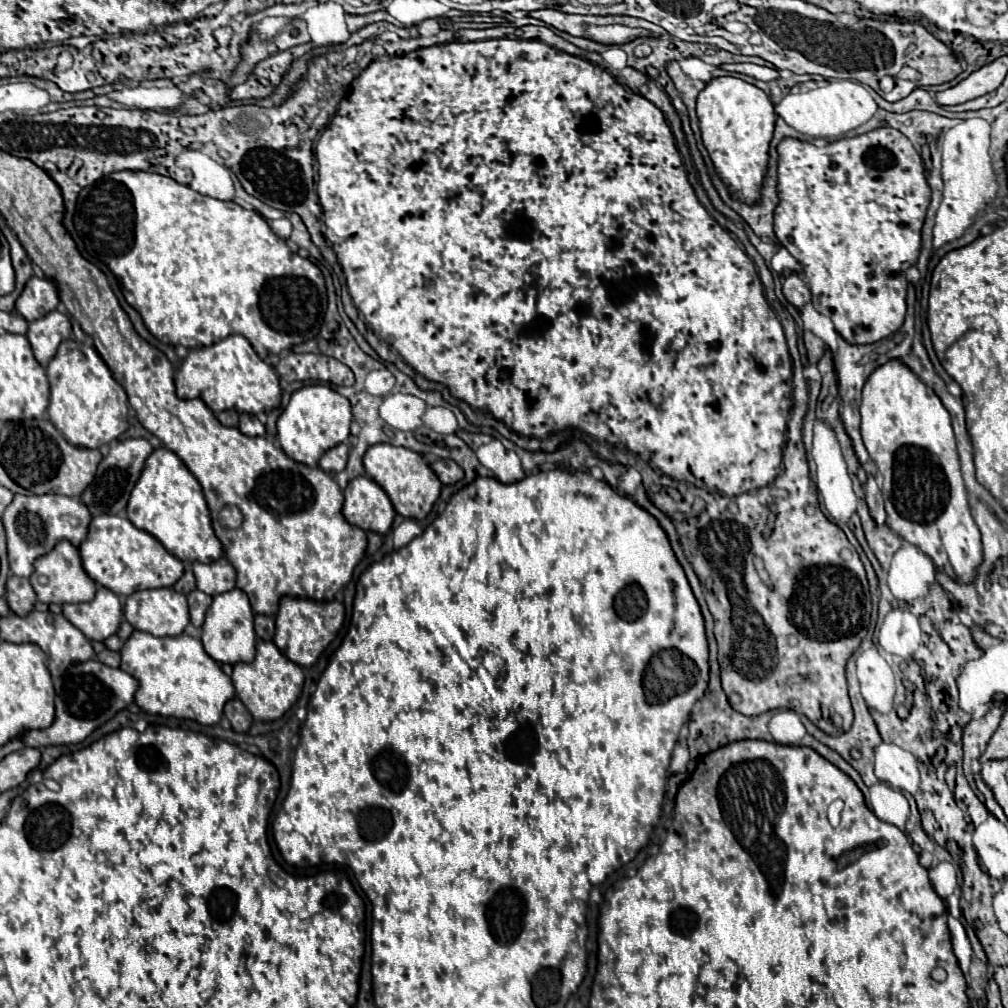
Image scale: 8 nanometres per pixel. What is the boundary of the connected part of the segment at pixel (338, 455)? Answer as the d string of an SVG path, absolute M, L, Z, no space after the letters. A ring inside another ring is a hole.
M341 443L341 445L329 449L329 451L321 457L319 467L321 467L323 471L327 471L327 473L339 473L339 471L345 469L347 457L349 457L349 449L347 449L345 443Z

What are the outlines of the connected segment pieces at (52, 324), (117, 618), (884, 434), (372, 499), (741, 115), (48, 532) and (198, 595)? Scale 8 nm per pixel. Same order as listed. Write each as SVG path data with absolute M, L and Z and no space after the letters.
M51 311L45 317L31 321L27 331L27 339L33 347L35 359L41 365L49 363L59 343L63 339L69 339L69 335L71 335L71 321L65 313L59 313L59 311Z
M107 587L97 589L97 597L89 603L63 605L63 615L91 641L105 641L121 623L123 607L119 597Z
M889 359L865 381L861 435L883 477L887 525L929 555L937 569L959 583L971 583L983 549L981 533L967 505L951 415L935 391L921 383L901 359Z
M367 475L349 481L345 487L343 517L365 531L385 535L391 531L395 509L387 493Z
M715 77L705 83L705 89L697 95L697 117L703 145L733 197L745 203L757 203L775 125L775 111L769 95L739 77Z
M15 495L3 513L3 525L7 531L9 565L13 575L31 577L33 561L53 549L59 539L69 539L75 547L85 541L89 531L89 509L77 497L65 495Z
M195 589L187 595L187 601L189 601L189 615L191 615L191 623L195 627L201 627L203 625L203 619L205 619L205 611L207 607L211 605L211 595L205 595L203 591Z

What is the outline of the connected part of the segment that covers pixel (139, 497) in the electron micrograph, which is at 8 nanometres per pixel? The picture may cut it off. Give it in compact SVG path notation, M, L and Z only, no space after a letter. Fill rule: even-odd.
M157 447L145 461L127 503L129 521L157 537L165 549L181 561L211 563L223 555L223 545L211 527L203 489L185 463L167 447Z

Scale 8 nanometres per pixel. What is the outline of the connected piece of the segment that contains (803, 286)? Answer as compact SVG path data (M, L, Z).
M795 273L785 277L785 281L783 281L783 295L797 309L803 309L803 305L811 301L811 293L809 293L807 283L803 283L803 279L799 279Z

